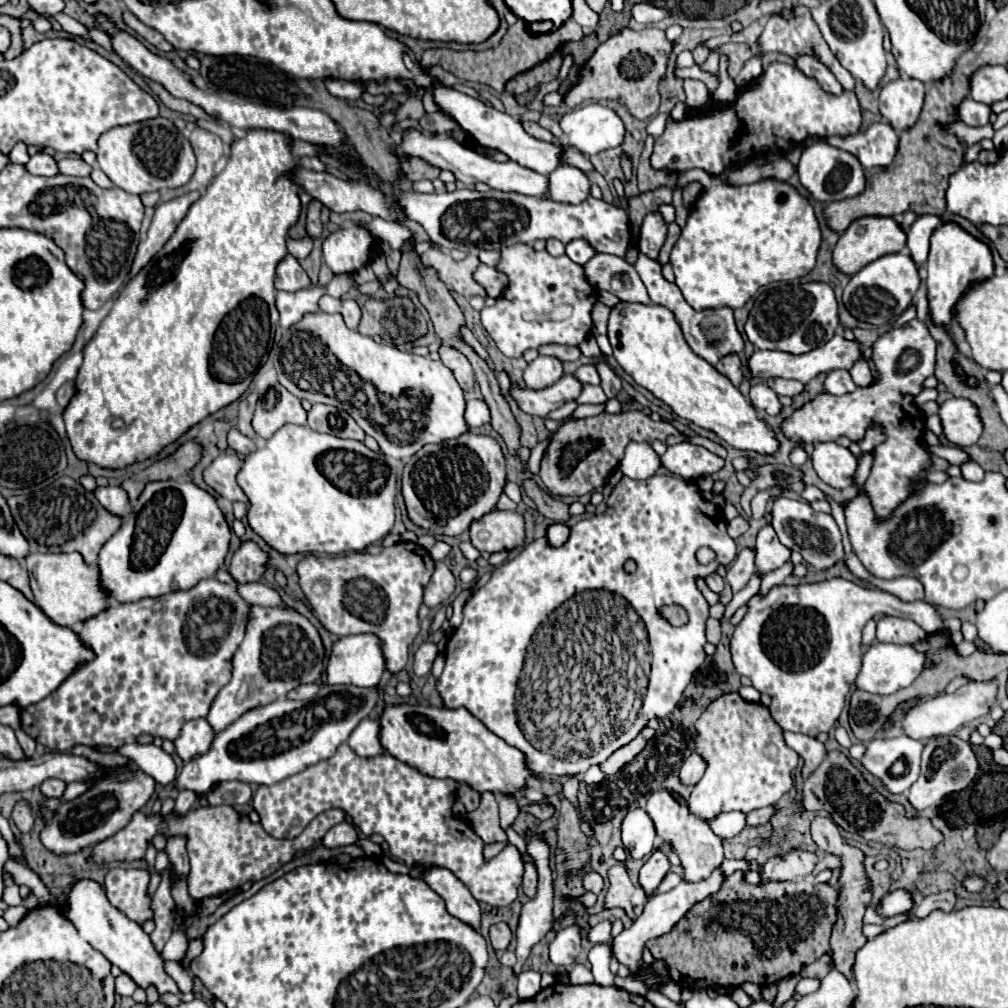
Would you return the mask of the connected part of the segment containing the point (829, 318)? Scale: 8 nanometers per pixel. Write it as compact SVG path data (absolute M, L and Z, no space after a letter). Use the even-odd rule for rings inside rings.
M778 282L756 292L754 306L746 322L746 334L748 340L760 350L784 350L790 354L804 354L828 342L836 334L838 326L838 304L830 284Z

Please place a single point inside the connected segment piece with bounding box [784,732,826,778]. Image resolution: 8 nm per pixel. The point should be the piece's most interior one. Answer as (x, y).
(813, 752)

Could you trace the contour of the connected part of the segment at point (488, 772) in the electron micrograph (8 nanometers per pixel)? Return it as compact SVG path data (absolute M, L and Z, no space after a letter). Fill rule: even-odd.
M386 706L380 718L380 740L388 754L418 772L434 778L450 778L466 782L476 792L492 792L494 796L516 796L536 774L528 768L526 756L490 732L466 708L434 708L434 706Z

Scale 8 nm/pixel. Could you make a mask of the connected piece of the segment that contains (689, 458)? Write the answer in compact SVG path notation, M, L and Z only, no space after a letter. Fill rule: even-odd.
M690 442L668 446L660 462L666 470L670 470L672 474L678 474L686 482L694 482L704 474L714 474L724 468L724 458Z

